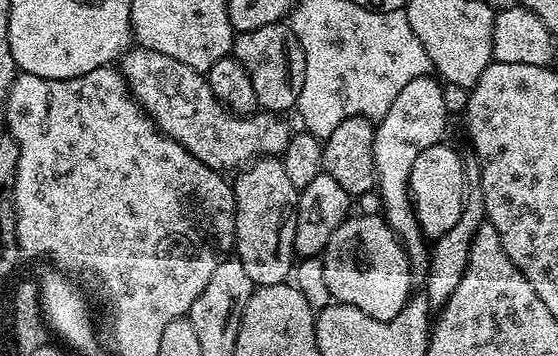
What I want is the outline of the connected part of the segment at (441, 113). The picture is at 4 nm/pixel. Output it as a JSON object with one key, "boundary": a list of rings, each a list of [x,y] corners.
{"boundary":[[[433,76],[414,79],[408,83],[408,87],[404,87],[404,91],[400,91],[400,95],[396,95],[392,107],[388,107],[388,115],[377,122],[374,130],[372,155],[380,213],[388,228],[401,241],[406,258],[410,260],[410,272],[418,279],[425,278],[426,271],[430,268],[431,250],[414,213],[414,203],[410,200],[410,176],[416,155],[443,140],[442,132],[446,129],[446,97],[441,88],[443,86]]]}

